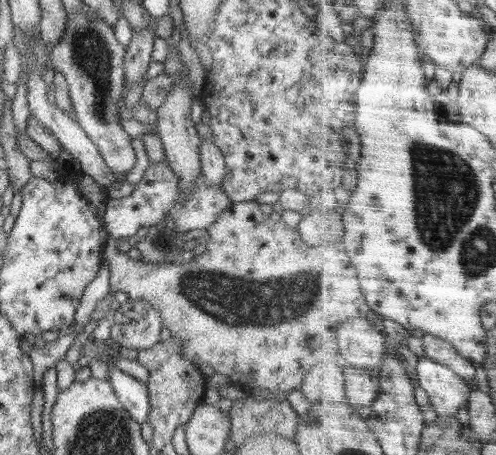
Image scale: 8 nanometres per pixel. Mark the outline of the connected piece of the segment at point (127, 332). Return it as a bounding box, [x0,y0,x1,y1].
[110,300,164,349]

